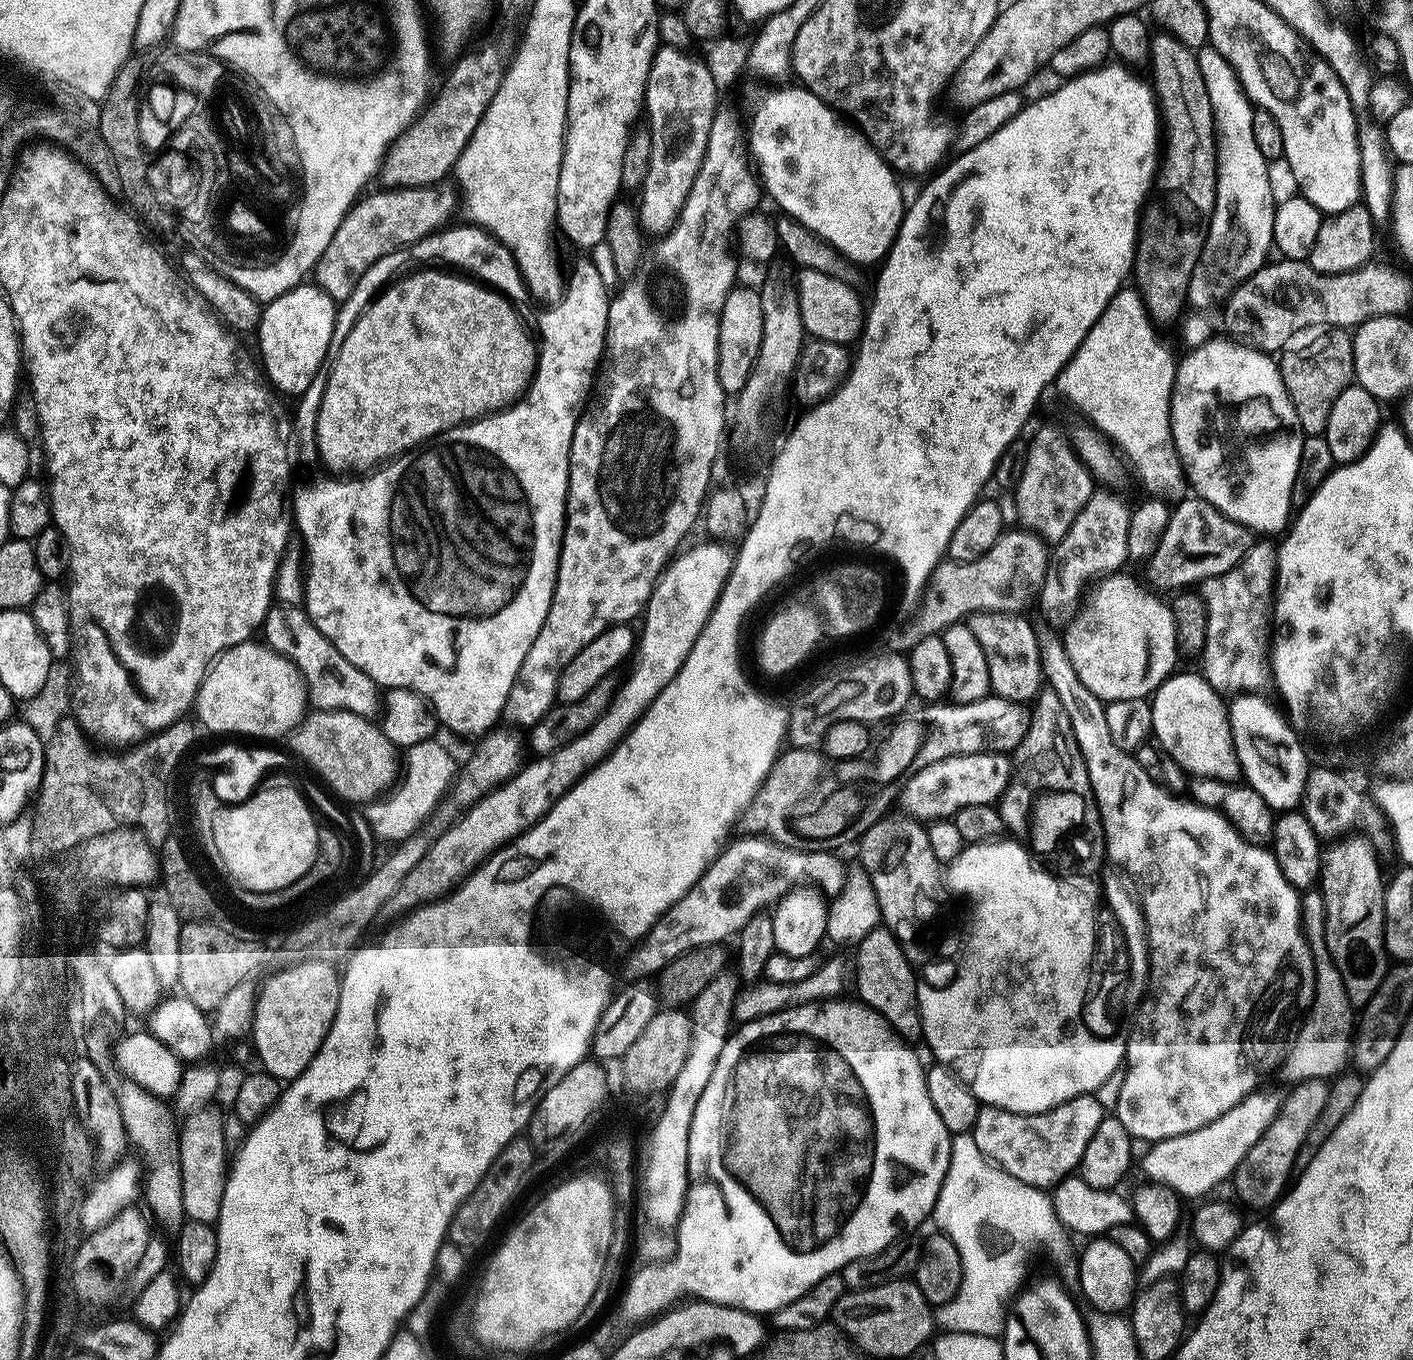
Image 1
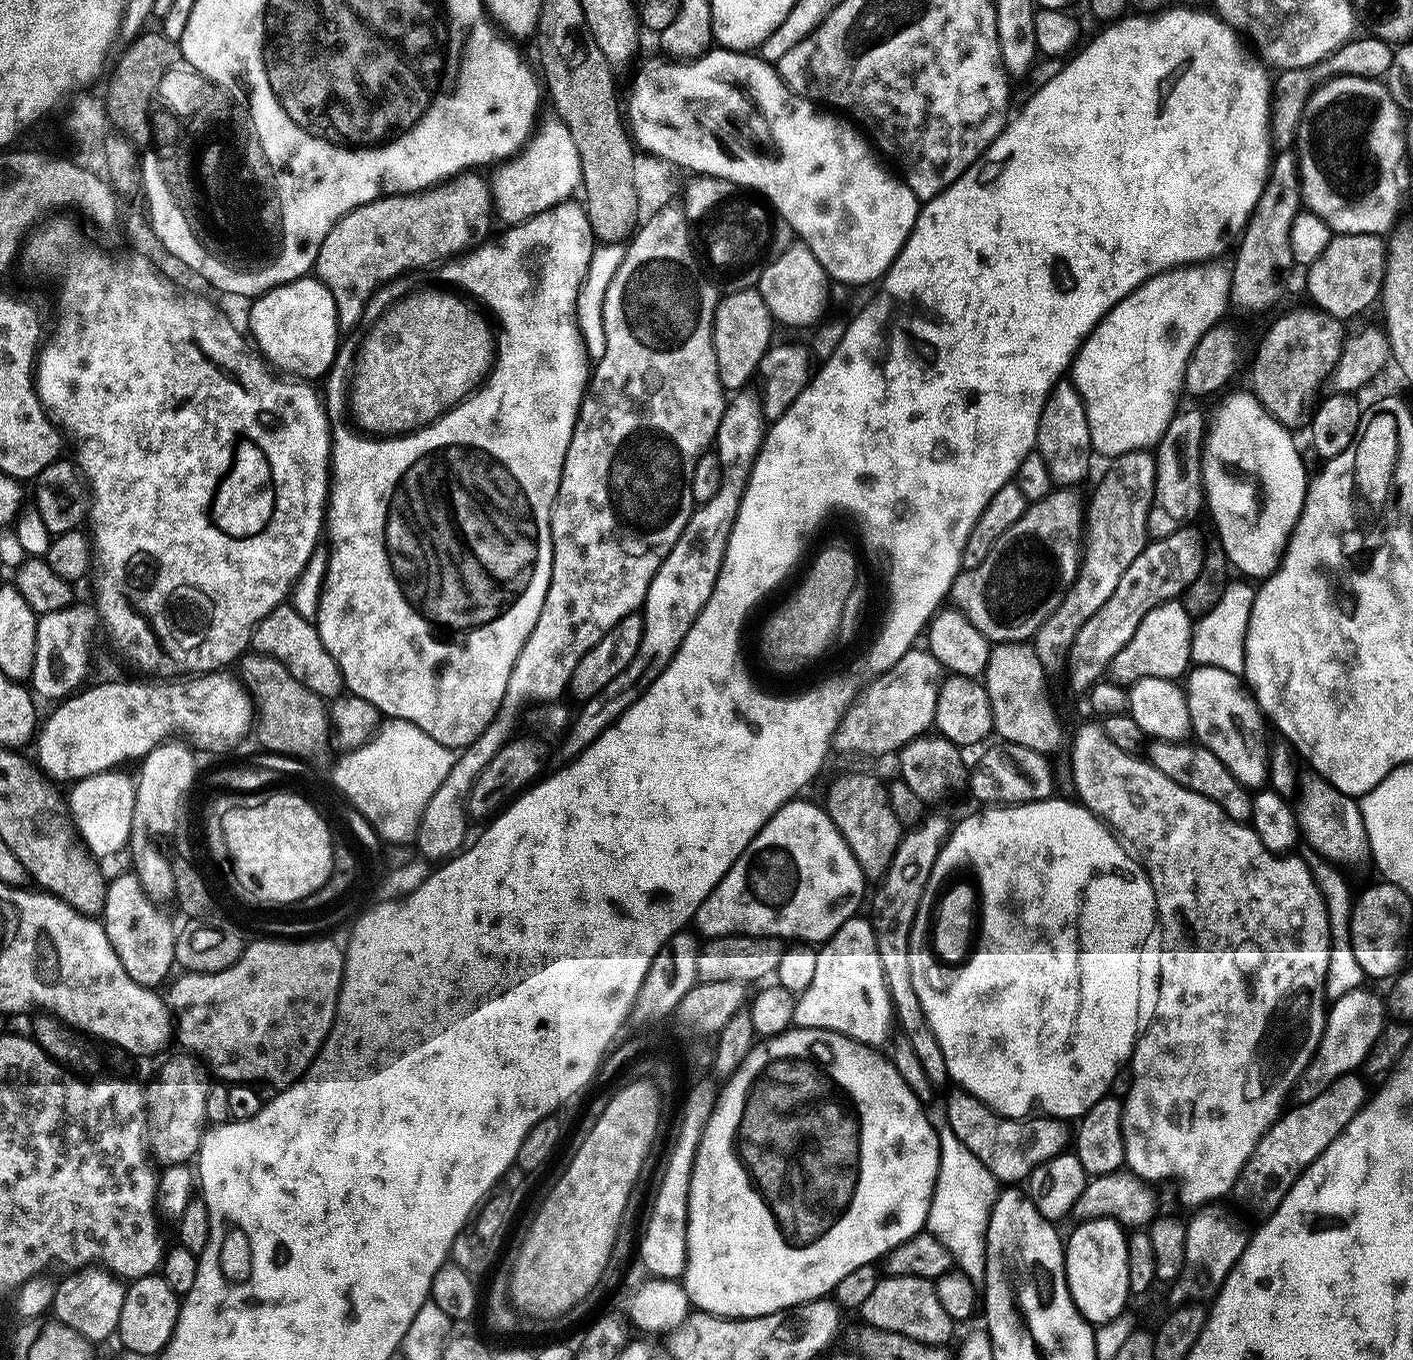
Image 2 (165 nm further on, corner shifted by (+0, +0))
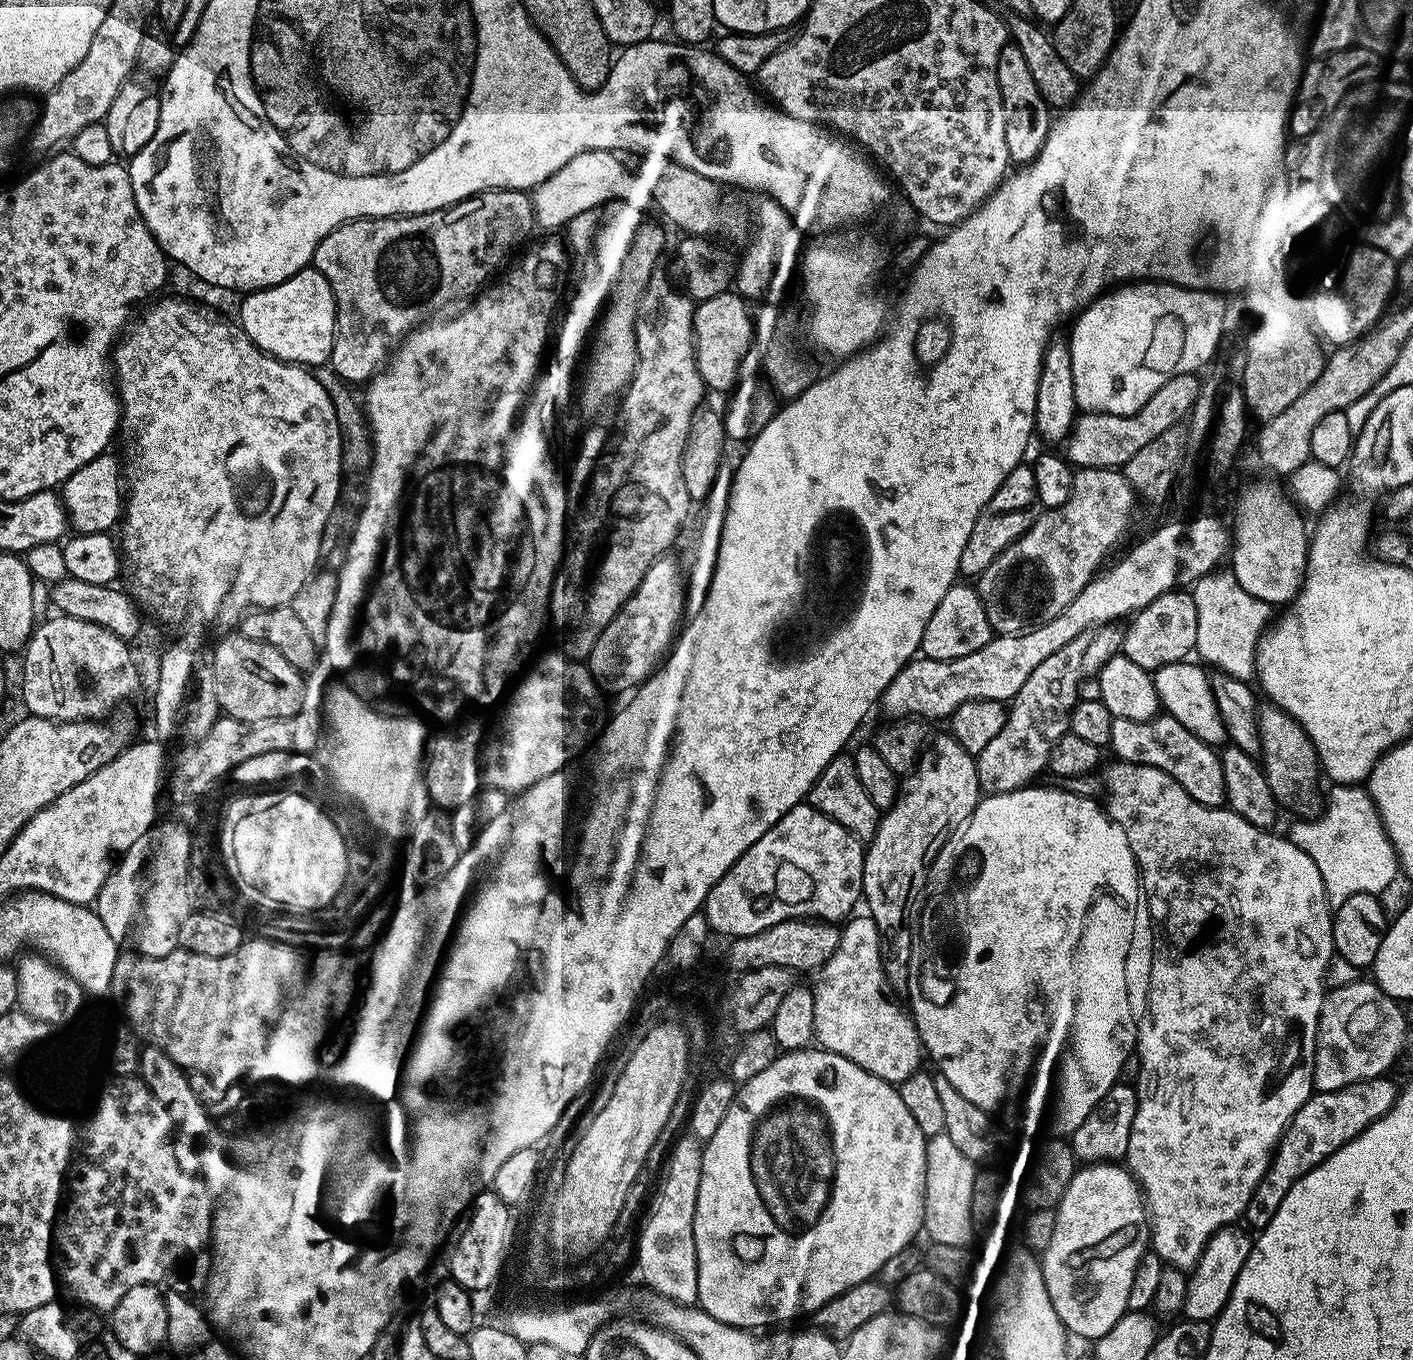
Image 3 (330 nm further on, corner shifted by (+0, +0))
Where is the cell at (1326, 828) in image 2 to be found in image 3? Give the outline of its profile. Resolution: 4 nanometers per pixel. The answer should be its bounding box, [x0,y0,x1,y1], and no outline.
[1259,702,1318,814]

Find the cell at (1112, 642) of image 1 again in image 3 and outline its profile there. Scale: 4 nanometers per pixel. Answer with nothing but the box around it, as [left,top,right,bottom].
[1122,590,1198,673]

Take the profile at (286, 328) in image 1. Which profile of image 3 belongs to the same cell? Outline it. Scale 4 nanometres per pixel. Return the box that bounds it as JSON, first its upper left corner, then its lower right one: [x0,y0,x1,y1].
[238,266,336,366]

